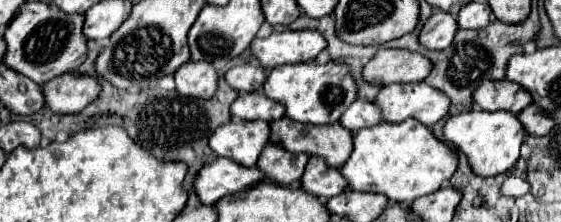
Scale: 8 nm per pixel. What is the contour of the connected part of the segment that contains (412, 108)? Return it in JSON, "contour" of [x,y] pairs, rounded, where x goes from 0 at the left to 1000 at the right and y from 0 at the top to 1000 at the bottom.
{"contour":[[[758,369],[693,378],[679,396],[665,468],[679,495],[683,550],[711,559],[725,532],[740,532],[765,577],[793,532],[800,495],[800,441]]]}

